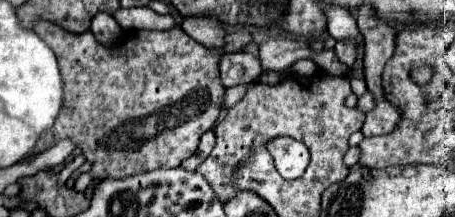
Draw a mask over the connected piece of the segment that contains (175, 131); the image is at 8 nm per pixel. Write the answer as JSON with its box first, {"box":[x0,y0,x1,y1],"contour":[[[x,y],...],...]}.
{"box":[23,20,225,180],"contour":[[[39,20],[35,22],[33,30],[41,36],[41,40],[45,44],[51,46],[51,50],[57,56],[59,62],[59,70],[61,70],[61,78],[65,82],[65,110],[61,110],[61,114],[57,116],[57,122],[53,124],[53,130],[49,130],[49,134],[45,134],[45,138],[41,138],[41,142],[37,142],[37,150],[29,156],[23,158],[23,162],[31,162],[37,154],[45,152],[47,148],[51,148],[57,140],[69,138],[73,140],[73,144],[77,148],[81,148],[81,154],[85,156],[87,162],[91,162],[91,174],[95,180],[105,180],[105,178],[125,178],[125,176],[133,176],[133,174],[141,174],[141,172],[149,172],[155,170],[159,166],[179,166],[185,158],[189,158],[191,154],[195,154],[197,146],[199,146],[199,138],[203,132],[207,132],[209,128],[213,128],[213,124],[219,118],[219,112],[223,108],[223,98],[225,98],[225,86],[219,78],[219,58],[221,58],[221,50],[209,50],[205,46],[201,46],[199,42],[195,42],[193,38],[189,38],[181,28],[171,28],[171,30],[141,30],[135,32],[133,36],[129,36],[121,46],[101,46],[99,42],[95,42],[95,36],[91,32],[83,32],[83,34],[69,34],[65,32],[61,26],[51,24],[47,20]]]}

